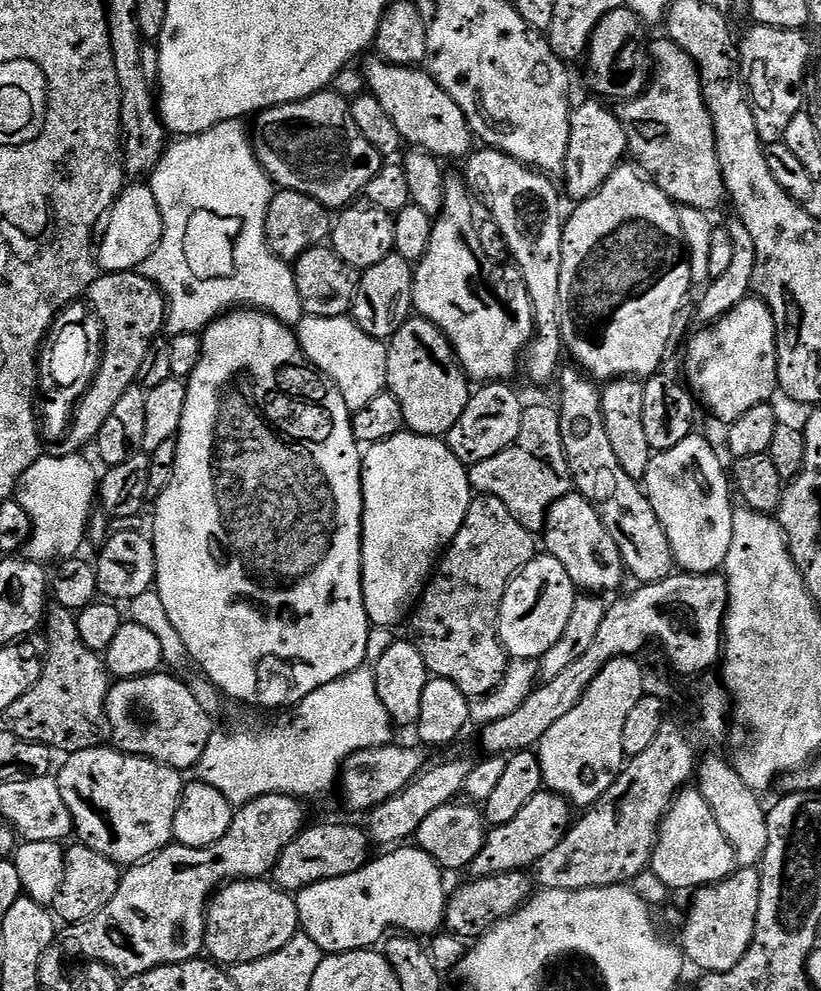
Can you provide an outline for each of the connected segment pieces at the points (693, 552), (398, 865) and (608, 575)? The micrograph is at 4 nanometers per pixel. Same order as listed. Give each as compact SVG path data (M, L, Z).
M691 434L673 449L655 453L642 484L648 493L648 501L654 506L654 514L658 514L658 522L662 522L666 530L666 538L670 538L670 550L676 559L676 568L694 576L719 573L724 567L732 541L734 496L730 491L726 464L724 468L719 454L712 449L711 442L704 436Z
M400 846L385 852L388 853L377 860L376 857L369 859L368 863L354 874L318 882L295 893L302 932L313 939L324 954L363 952L376 946L376 943L379 945L393 930L400 934L411 934L416 938L428 938L441 931L446 891L444 892L445 873L440 865L415 846Z
M575 490L562 498L558 498L558 502L554 502L554 506L550 506L544 523L542 544L543 547L544 544L548 547L545 548L547 555L558 558L558 562L562 562L562 566L566 566L566 574L570 574L577 589L583 590L585 593L604 594L600 592L612 592L623 580L626 580L622 554L618 554L618 546L614 546L614 538L610 538L610 534L606 534L606 526L602 526L602 518L598 518L594 506L590 506L590 502L586 502L586 498Z

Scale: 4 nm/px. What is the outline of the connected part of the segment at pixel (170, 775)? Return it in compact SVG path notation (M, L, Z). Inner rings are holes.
M101 746L73 752L68 760L58 768L58 779L62 790L62 799L72 815L74 836L79 843L90 850L98 850L106 858L121 866L131 866L151 860L157 852L173 843L172 827L174 814L178 810L180 795L184 792L185 777L174 768L168 768L142 756L129 756L126 752L117 752L115 747Z

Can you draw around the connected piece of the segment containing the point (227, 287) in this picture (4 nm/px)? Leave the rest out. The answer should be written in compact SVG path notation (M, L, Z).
M243 119L222 122L218 126L214 126L197 136L186 136L172 142L176 144L169 143L165 147L164 157L160 159L160 165L158 165L155 172L151 173L150 187L154 198L158 202L158 210L162 210L164 236L154 250L154 254L150 258L146 258L146 262L140 264L138 272L139 275L145 276L148 281L156 285L157 289L162 293L163 299L164 296L168 299L168 321L165 322L164 328L168 331L167 335L169 337L177 336L183 332L203 333L204 329L217 320L219 316L239 309L241 306L254 308L261 312L268 312L271 316L278 318L289 326L299 324L300 319L305 316L302 298L298 294L298 282L296 281L293 265L287 260L279 260L268 249L268 241L264 239L268 207L274 195L274 185L272 177L264 171L259 158L256 157L253 137L250 135L249 129L248 132L244 129L244 124L245 121Z

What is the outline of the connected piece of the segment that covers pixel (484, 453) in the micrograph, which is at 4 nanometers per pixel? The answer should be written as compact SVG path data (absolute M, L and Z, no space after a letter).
M488 382L471 393L466 410L462 410L462 418L454 422L448 431L446 443L448 449L466 466L486 462L486 458L494 458L494 454L502 454L518 438L518 430L522 430L522 414L526 407L520 401L518 393L508 382Z

